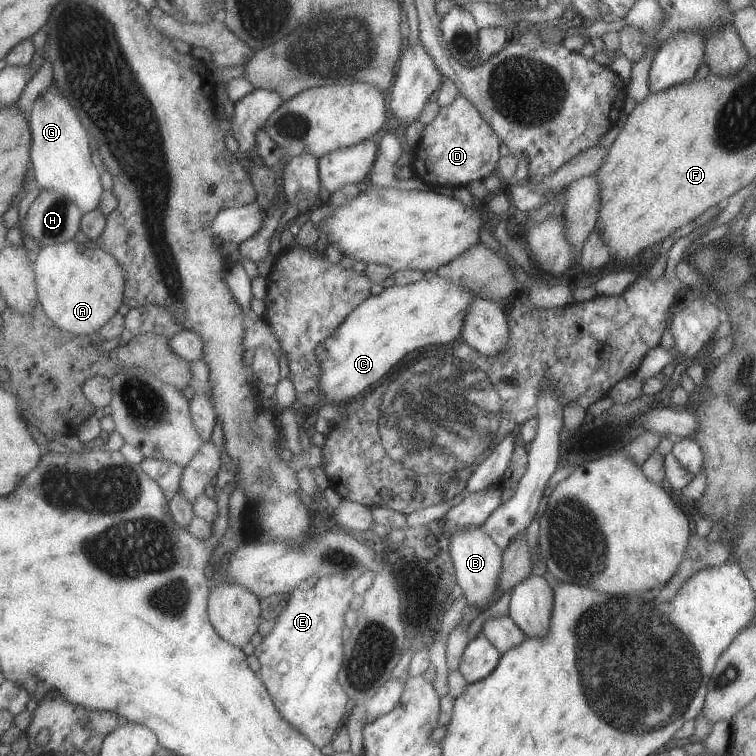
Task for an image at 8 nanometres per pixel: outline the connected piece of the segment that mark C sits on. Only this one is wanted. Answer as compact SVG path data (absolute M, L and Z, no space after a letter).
M435 276L412 284L394 284L391 288L383 288L377 296L365 298L351 310L339 328L315 348L321 370L321 398L314 402L341 406L376 386L390 372L391 366L413 350L445 345L459 339L467 308L477 297L459 282Z

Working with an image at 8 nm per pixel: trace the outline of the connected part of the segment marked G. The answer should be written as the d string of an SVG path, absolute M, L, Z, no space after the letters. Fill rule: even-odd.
M54 82L35 98L27 118L31 134L29 162L33 184L39 190L53 190L66 201L73 202L82 215L99 207L104 190L100 183L101 170L91 161L90 138Z

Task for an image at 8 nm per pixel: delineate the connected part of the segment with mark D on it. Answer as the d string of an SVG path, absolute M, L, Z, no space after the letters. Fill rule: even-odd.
M457 94L449 106L439 107L435 119L424 126L421 138L414 146L410 169L421 186L449 186L452 190L463 188L469 182L482 182L495 173L500 159L500 144L499 136L489 128L489 124L481 118L475 106L463 94Z

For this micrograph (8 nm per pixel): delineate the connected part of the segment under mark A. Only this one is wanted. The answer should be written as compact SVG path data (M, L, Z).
M69 240L62 244L45 246L37 252L32 270L38 304L57 328L73 335L87 336L98 331L117 313L123 299L123 274L112 256L100 250L93 240L83 244Z

